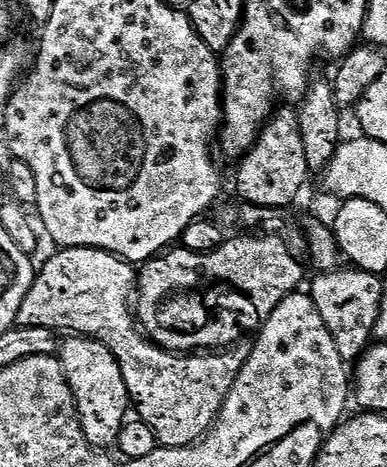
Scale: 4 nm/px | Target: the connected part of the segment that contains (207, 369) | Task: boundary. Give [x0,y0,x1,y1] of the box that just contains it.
[16,248,252,449]

